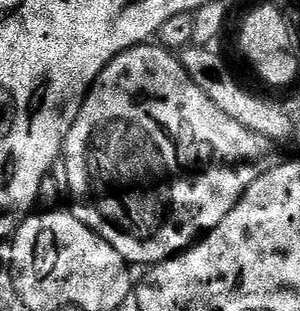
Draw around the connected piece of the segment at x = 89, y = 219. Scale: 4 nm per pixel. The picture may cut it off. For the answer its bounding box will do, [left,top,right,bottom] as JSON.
[62,42,278,266]

